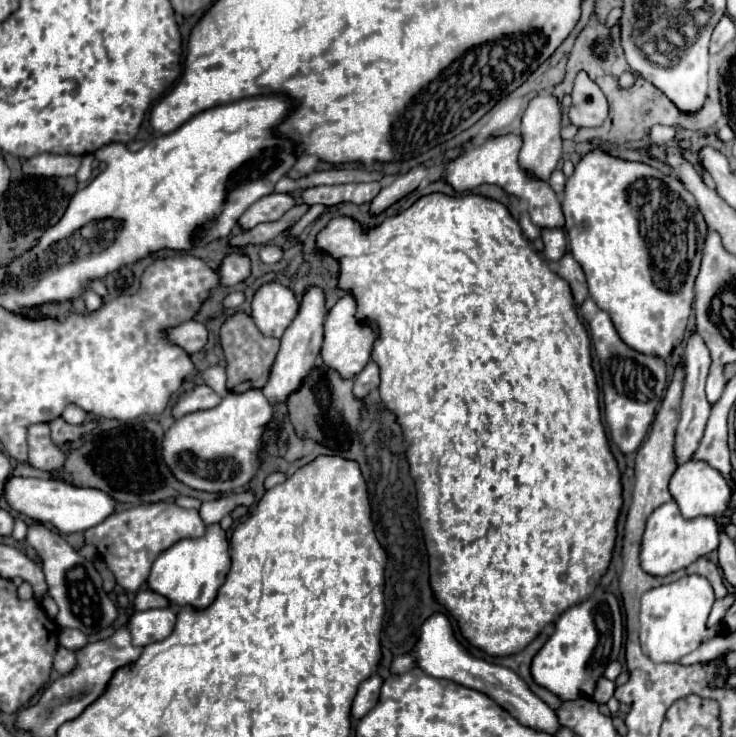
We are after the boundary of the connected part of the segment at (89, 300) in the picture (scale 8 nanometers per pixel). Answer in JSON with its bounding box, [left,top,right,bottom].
[84,289,104,311]

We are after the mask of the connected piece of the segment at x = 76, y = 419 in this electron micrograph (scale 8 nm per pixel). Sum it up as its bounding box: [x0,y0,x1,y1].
[62,405,86,425]

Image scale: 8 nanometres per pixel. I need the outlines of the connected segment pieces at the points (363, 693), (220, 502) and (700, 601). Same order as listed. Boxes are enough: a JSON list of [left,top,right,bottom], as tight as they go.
[[352,675,382,719],[200,493,254,525],[640,575,714,663]]

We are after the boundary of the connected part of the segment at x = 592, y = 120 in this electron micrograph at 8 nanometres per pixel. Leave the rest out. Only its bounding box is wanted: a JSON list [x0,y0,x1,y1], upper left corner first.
[570,71,608,127]

